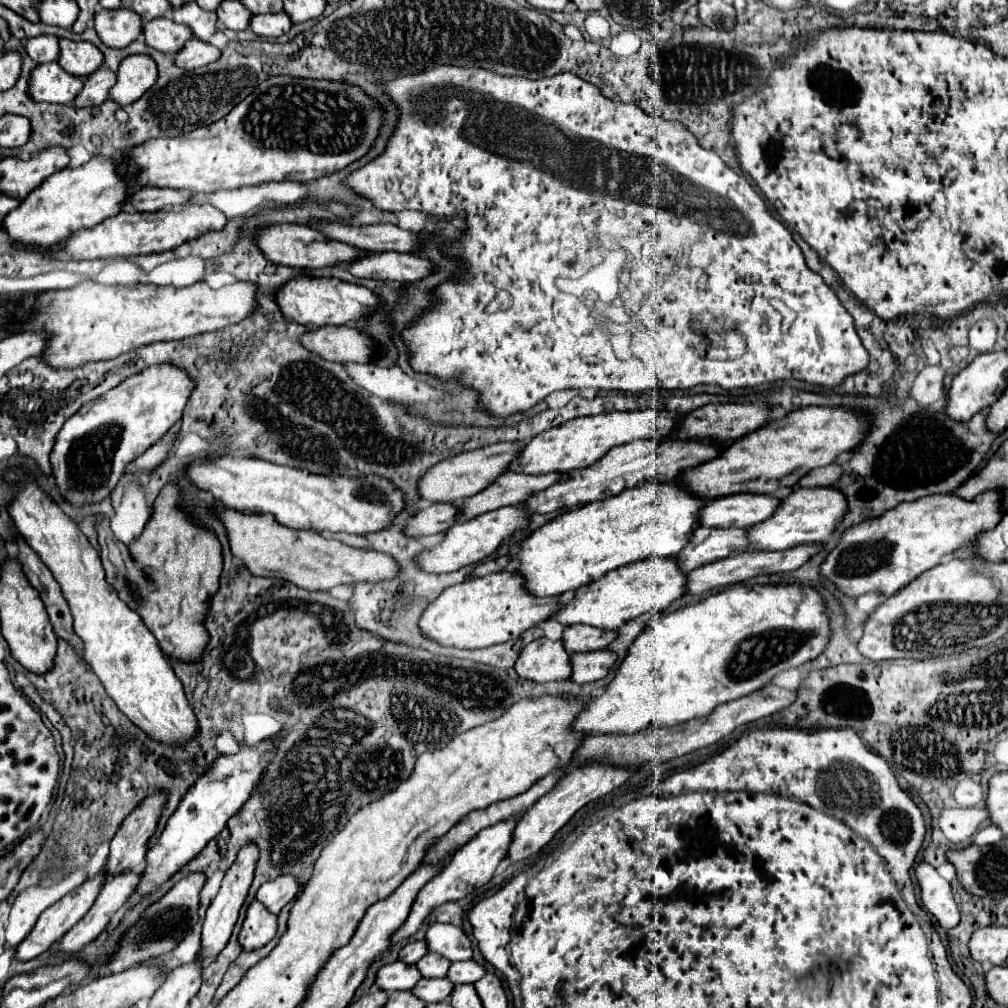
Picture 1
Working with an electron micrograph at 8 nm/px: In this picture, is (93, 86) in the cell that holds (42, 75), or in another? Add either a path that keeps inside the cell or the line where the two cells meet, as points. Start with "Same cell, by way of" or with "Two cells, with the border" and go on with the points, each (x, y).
Two cells, with the border (71, 106), (72, 101), (74, 101), (74, 99), (78, 96), (78, 93), (82, 90), (83, 78)

